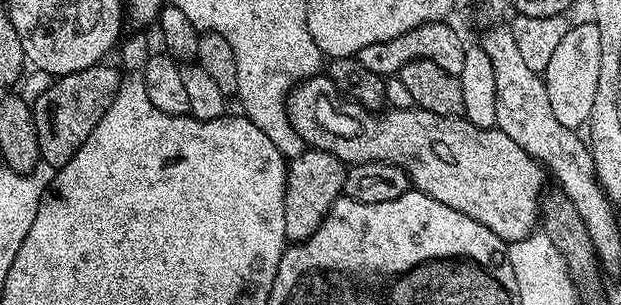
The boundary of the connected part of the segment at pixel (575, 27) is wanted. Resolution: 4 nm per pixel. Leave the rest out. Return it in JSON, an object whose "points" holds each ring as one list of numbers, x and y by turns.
{"points":[[594,22,572,23,565,38,561,38,549,66,541,73,549,94,549,106,561,126,582,129,593,114,593,94,597,94,597,70,601,70,601,30]]}

